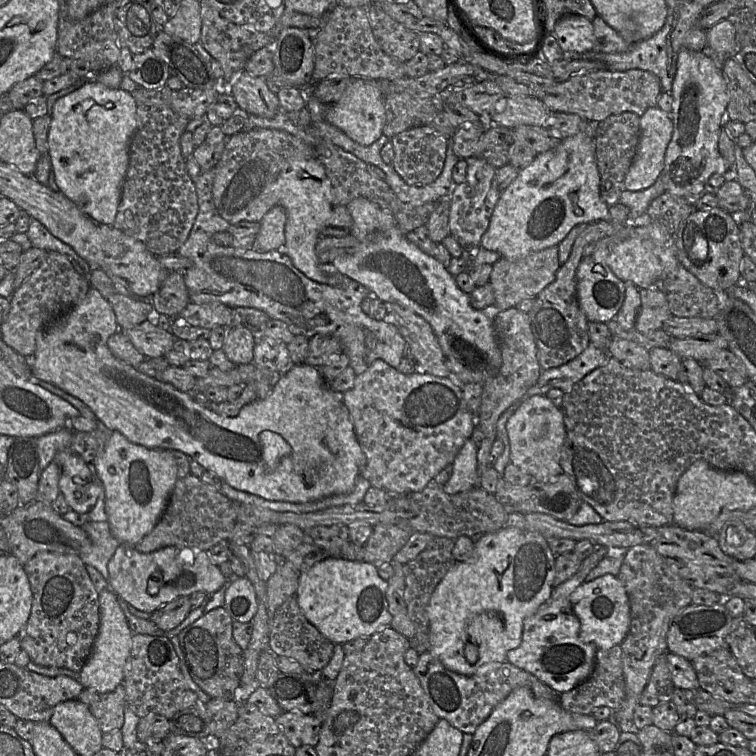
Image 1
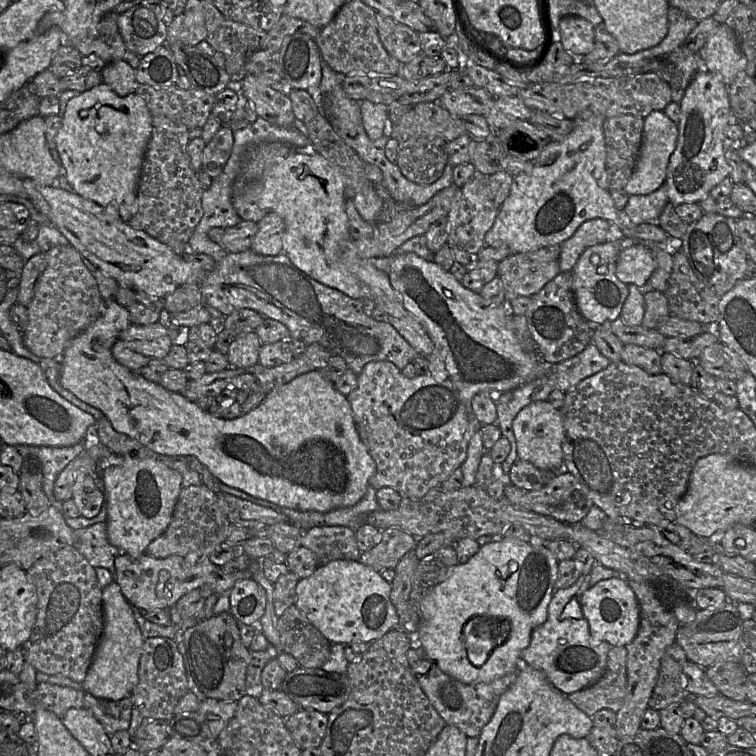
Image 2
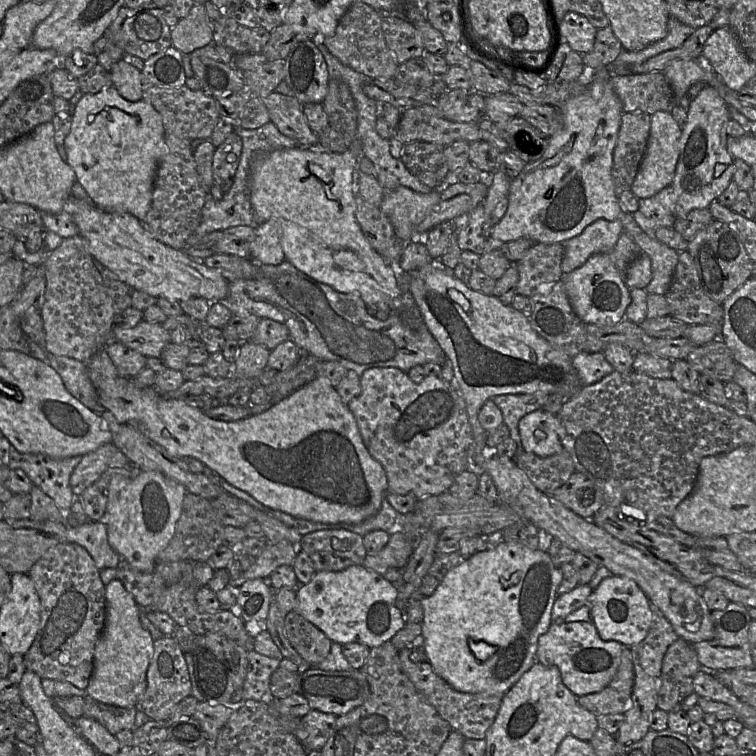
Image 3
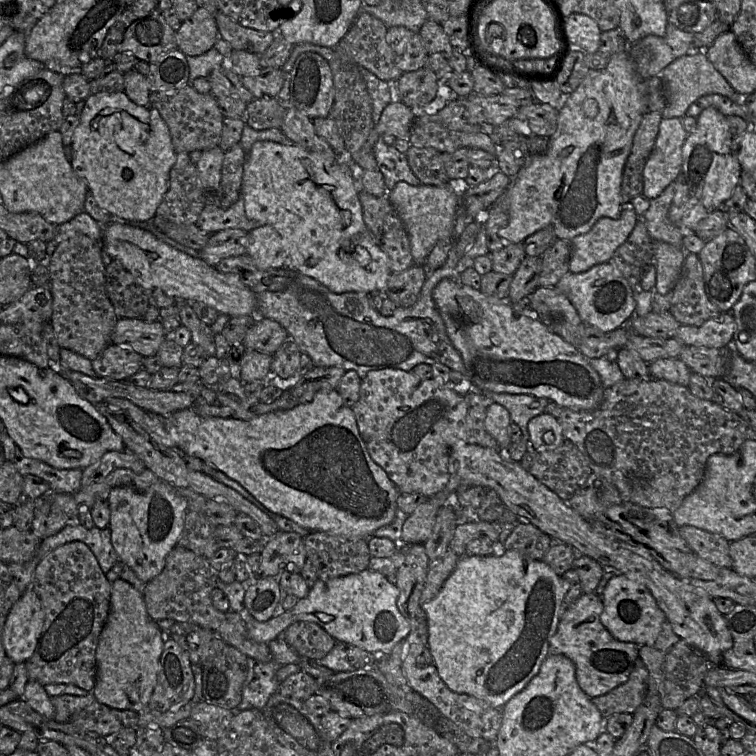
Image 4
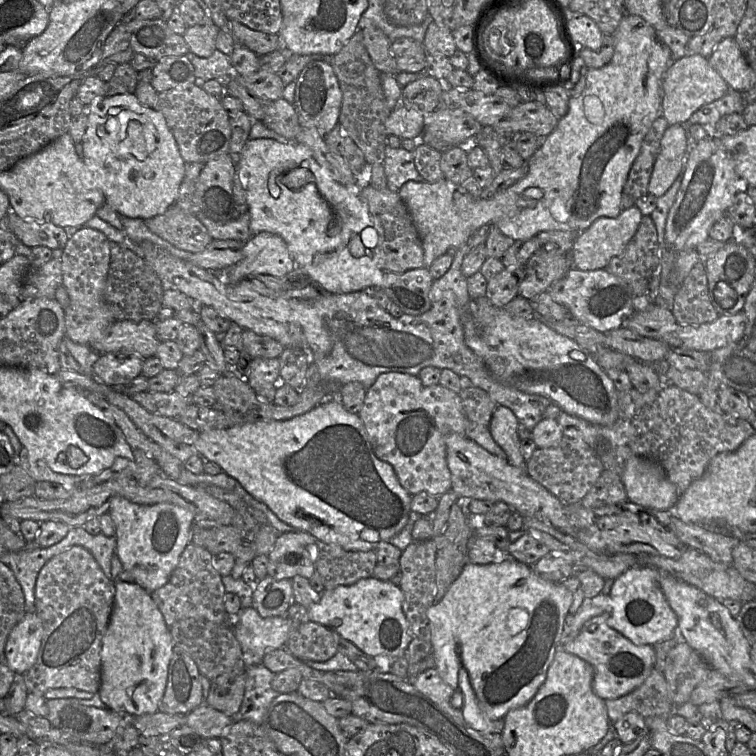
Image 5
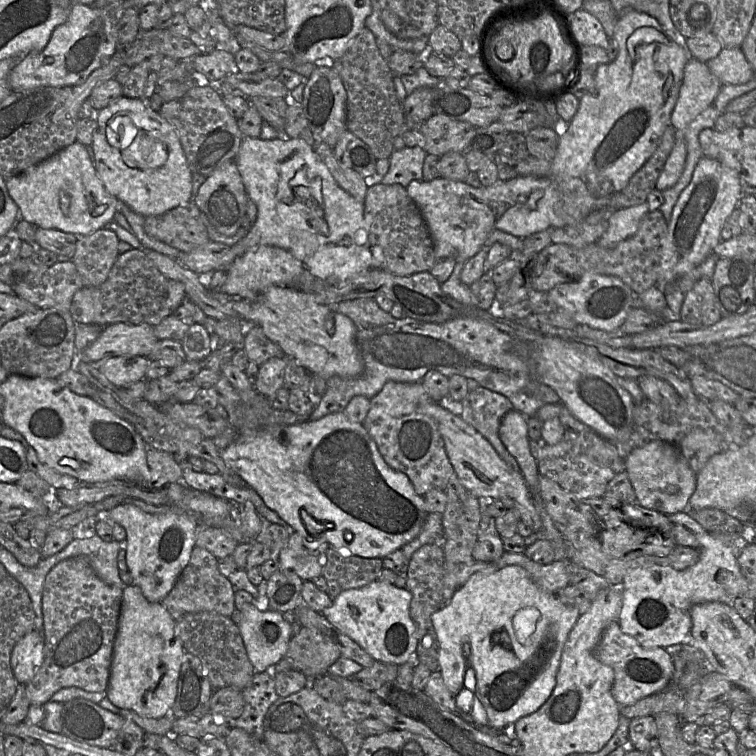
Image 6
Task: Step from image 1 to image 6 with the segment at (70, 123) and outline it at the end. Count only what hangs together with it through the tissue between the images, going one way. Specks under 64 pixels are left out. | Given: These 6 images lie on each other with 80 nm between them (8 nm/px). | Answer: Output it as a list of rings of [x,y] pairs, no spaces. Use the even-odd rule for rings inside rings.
[[[122,96],[110,105],[98,110],[97,128],[94,132],[93,142],[91,146],[93,147],[94,151],[94,166],[106,190],[111,195],[116,197],[119,201],[129,206],[133,211],[142,214],[145,217],[151,215],[159,215],[176,206],[188,203],[192,200],[192,172],[189,168],[179,136],[173,125],[170,124],[164,117],[162,117],[159,111],[153,110],[144,100],[140,98],[130,98]]]

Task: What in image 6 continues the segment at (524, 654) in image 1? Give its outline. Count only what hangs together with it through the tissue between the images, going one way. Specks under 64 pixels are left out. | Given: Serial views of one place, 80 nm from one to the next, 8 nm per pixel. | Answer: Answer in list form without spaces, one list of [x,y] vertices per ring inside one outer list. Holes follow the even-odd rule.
[[[612,621],[606,626],[595,654],[603,664],[614,671],[612,694],[620,707],[633,705],[645,697],[659,693],[672,683],[674,662],[666,649],[641,646],[636,639],[621,631],[617,621]]]

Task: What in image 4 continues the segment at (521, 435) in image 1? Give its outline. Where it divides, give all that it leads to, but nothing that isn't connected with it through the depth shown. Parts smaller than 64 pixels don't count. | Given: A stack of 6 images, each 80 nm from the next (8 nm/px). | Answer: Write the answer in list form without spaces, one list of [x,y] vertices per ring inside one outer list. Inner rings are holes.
[[[546,412],[532,418],[527,428],[529,445],[537,451],[553,451],[565,439],[558,419]]]

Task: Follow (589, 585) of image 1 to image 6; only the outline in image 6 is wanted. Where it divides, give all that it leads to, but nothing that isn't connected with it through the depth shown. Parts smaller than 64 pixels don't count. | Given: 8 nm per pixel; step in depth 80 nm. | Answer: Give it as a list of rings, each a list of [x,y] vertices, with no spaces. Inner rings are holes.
[[[742,529],[739,533],[704,533],[700,537],[698,561],[685,569],[652,565],[630,570],[621,587],[622,606],[616,618],[620,629],[645,648],[691,644],[691,608],[700,603],[720,602],[731,606],[738,597],[744,597],[750,583],[742,574],[738,555],[745,546]]]

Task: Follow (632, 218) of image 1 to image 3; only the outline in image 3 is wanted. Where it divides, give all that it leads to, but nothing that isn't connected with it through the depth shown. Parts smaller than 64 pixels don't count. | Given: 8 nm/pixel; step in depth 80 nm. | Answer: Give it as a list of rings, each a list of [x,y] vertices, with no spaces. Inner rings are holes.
[[[669,185],[654,196],[639,199],[639,207],[632,215],[637,225],[649,236],[658,228],[673,228],[677,219],[674,209],[674,189]]]

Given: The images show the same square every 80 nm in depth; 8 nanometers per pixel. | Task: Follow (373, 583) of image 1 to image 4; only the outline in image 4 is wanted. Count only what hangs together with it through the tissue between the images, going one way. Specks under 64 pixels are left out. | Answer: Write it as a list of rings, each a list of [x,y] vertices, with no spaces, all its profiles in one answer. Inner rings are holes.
[[[366,569],[366,570],[361,571],[359,573],[349,574],[349,575],[346,575],[346,576],[332,578],[332,579],[329,579],[329,580],[318,579],[315,582],[315,584],[310,588],[308,595],[305,598],[298,599],[298,601],[295,604],[293,609],[291,609],[290,611],[285,611],[285,610],[280,609],[277,612],[277,614],[267,622],[259,622],[259,621],[255,620],[254,618],[252,618],[251,616],[249,616],[246,613],[244,613],[243,615],[244,615],[244,621],[245,621],[245,625],[246,625],[248,634],[249,634],[250,638],[252,640],[254,640],[255,642],[268,644],[270,641],[272,641],[274,639],[277,639],[279,637],[282,637],[284,632],[286,631],[286,629],[293,622],[296,622],[296,621],[314,622],[317,625],[319,625],[320,627],[322,627],[328,634],[330,634],[336,640],[336,642],[343,642],[343,643],[346,643],[346,644],[350,644],[350,645],[356,646],[360,649],[363,649],[367,652],[370,652],[370,653],[375,655],[375,660],[377,660],[377,657],[379,657],[379,656],[389,656],[390,657],[390,654],[391,654],[393,648],[399,642],[404,641],[408,637],[408,635],[411,631],[411,627],[410,627],[409,622],[400,613],[400,611],[397,607],[398,596],[399,596],[399,590],[396,587],[396,585],[390,583],[387,580],[387,578],[384,575],[380,574],[379,572]]]

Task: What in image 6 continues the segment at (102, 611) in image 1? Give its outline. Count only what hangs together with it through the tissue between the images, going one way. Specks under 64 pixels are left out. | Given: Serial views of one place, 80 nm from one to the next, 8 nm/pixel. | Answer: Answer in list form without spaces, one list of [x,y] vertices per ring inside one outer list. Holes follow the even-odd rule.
[[[134,584],[122,589],[122,603],[118,628],[113,646],[113,656],[106,698],[119,709],[132,710],[143,717],[167,716],[174,704],[177,684],[185,650],[175,634],[175,620],[161,603],[151,603]]]

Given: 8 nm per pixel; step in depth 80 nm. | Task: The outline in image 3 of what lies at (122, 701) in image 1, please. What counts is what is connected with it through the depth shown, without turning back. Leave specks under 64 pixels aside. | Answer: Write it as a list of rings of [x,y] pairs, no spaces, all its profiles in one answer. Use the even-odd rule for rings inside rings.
[[[88,694],[84,696],[83,716],[89,717],[102,725],[110,734],[134,728],[137,708],[124,708],[102,703]]]

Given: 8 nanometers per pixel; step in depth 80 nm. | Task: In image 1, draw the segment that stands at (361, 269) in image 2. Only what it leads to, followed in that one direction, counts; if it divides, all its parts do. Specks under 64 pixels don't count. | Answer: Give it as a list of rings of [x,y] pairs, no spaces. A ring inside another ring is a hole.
[[[315,157],[290,163],[277,178],[275,198],[276,205],[282,206],[287,213],[283,251],[307,277],[328,284],[329,276],[339,271],[332,264],[321,263],[315,252],[321,231],[328,225],[334,207],[331,202],[331,182],[324,166]]]

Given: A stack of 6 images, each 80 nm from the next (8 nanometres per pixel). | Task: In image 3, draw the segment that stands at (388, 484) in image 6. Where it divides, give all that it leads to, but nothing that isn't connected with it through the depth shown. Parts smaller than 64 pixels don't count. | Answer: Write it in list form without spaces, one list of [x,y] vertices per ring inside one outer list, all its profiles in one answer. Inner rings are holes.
[[[105,348],[98,351],[86,364],[90,380],[97,391],[100,404],[106,410],[110,411],[119,422],[135,427],[153,442],[163,447],[172,456],[198,459],[205,466],[214,470],[228,483],[248,493],[255,500],[261,502],[271,509],[287,513],[296,518],[301,518],[313,522],[354,525],[360,524],[366,519],[374,516],[381,508],[382,502],[388,492],[388,480],[386,473],[381,464],[376,461],[367,450],[361,437],[355,417],[349,409],[348,404],[344,403],[336,389],[324,377],[315,377],[312,381],[298,388],[290,395],[260,414],[250,415],[244,419],[236,421],[220,421],[208,417],[199,407],[193,403],[167,398],[164,395],[158,393],[153,387],[137,387],[130,380],[130,378],[122,377],[118,374]]]

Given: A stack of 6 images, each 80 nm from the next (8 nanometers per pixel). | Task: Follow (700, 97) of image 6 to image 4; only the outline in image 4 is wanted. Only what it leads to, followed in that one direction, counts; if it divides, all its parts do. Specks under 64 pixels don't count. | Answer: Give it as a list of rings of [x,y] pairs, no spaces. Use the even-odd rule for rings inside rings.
[[[704,50],[690,51],[666,66],[660,74],[667,92],[667,105],[661,112],[663,118],[681,118],[686,115],[691,104],[700,97],[709,94],[725,96],[737,104],[744,104],[743,96],[739,95],[725,80],[725,78],[714,68],[707,59]]]

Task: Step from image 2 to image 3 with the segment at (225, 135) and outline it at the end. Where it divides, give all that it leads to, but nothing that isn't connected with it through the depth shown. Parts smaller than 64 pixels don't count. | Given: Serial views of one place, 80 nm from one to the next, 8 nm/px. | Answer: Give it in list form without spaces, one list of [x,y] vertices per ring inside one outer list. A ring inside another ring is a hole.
[[[235,132],[215,149],[212,163],[213,178],[223,191],[223,195],[232,185],[241,153],[242,141]]]

